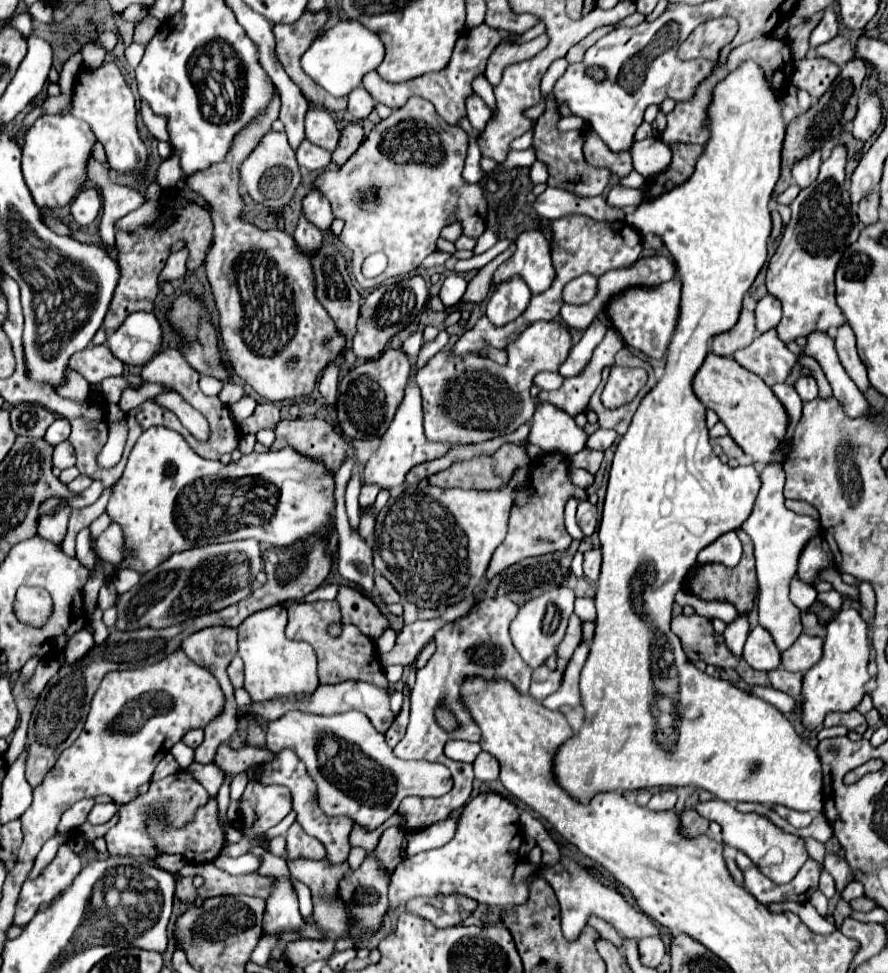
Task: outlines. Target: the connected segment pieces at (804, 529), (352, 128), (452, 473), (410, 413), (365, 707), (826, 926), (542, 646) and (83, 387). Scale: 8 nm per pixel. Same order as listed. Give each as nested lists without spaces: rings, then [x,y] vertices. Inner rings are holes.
[[[772,463],[762,469],[762,487],[756,497],[754,509],[750,517],[744,521],[742,529],[748,533],[748,537],[754,543],[754,555],[756,555],[756,573],[758,573],[758,585],[760,585],[760,597],[758,597],[758,615],[760,625],[772,635],[776,647],[780,651],[788,649],[802,633],[802,621],[800,621],[800,609],[794,607],[794,603],[788,599],[788,583],[792,575],[796,575],[798,559],[804,549],[804,545],[820,535],[820,521],[804,515],[796,515],[794,511],[786,509],[782,485],[784,485],[784,471],[780,465]]]
[[[352,121],[346,123],[340,133],[340,143],[332,153],[332,161],[338,167],[342,167],[348,161],[348,157],[358,149],[362,139],[364,139],[364,127],[360,123],[352,123]]]
[[[504,443],[492,457],[458,461],[450,469],[432,475],[430,483],[442,489],[496,489],[512,477],[516,467],[522,465],[526,465],[524,449],[514,443]]]
[[[440,331],[436,339],[432,339],[430,343],[422,345],[416,363],[410,369],[410,377],[408,377],[408,385],[406,385],[406,391],[404,391],[404,399],[402,399],[402,403],[396,409],[394,421],[388,427],[388,431],[382,435],[378,449],[374,451],[374,455],[366,463],[364,483],[376,483],[380,487],[390,487],[392,489],[392,487],[404,483],[406,473],[414,465],[424,463],[424,461],[432,461],[436,457],[442,457],[450,449],[450,447],[444,447],[442,442],[431,442],[424,437],[424,431],[422,431],[422,397],[420,397],[420,387],[416,383],[416,373],[428,363],[430,357],[434,357],[438,351],[442,351],[446,347],[446,343],[448,343],[448,331]]]
[[[342,681],[336,685],[320,685],[314,695],[286,697],[284,701],[282,701],[282,697],[278,697],[278,699],[264,703],[264,707],[254,705],[254,715],[264,719],[264,721],[272,721],[272,719],[278,719],[280,715],[284,715],[288,711],[296,711],[296,709],[298,711],[312,711],[312,713],[320,713],[320,715],[364,711],[370,717],[376,731],[380,731],[380,733],[386,733],[394,721],[394,711],[390,709],[390,689],[382,689],[382,687],[376,687],[372,683],[364,683],[364,681]]]
[[[786,901],[786,903],[770,903],[768,905],[770,911],[776,911],[776,913],[782,913],[782,911],[792,911],[796,915],[800,915],[800,919],[816,933],[824,933],[824,935],[830,935],[836,931],[836,927],[826,921],[824,917],[818,915],[818,911],[810,905],[810,903],[794,903],[794,901]]]
[[[560,587],[560,591],[548,591],[548,595],[540,595],[540,599],[532,599],[532,603],[526,603],[524,607],[520,607],[516,619],[512,621],[510,635],[512,635],[512,641],[514,641],[520,657],[532,669],[544,665],[544,661],[550,655],[556,655],[556,647],[560,645],[560,641],[566,635],[568,619],[574,613],[574,599],[576,597],[572,591]]]
[[[68,367],[66,383],[56,387],[56,391],[64,397],[70,397],[70,399],[84,399],[84,395],[88,393],[88,387],[90,387],[90,383],[82,375],[78,375],[74,369]]]

